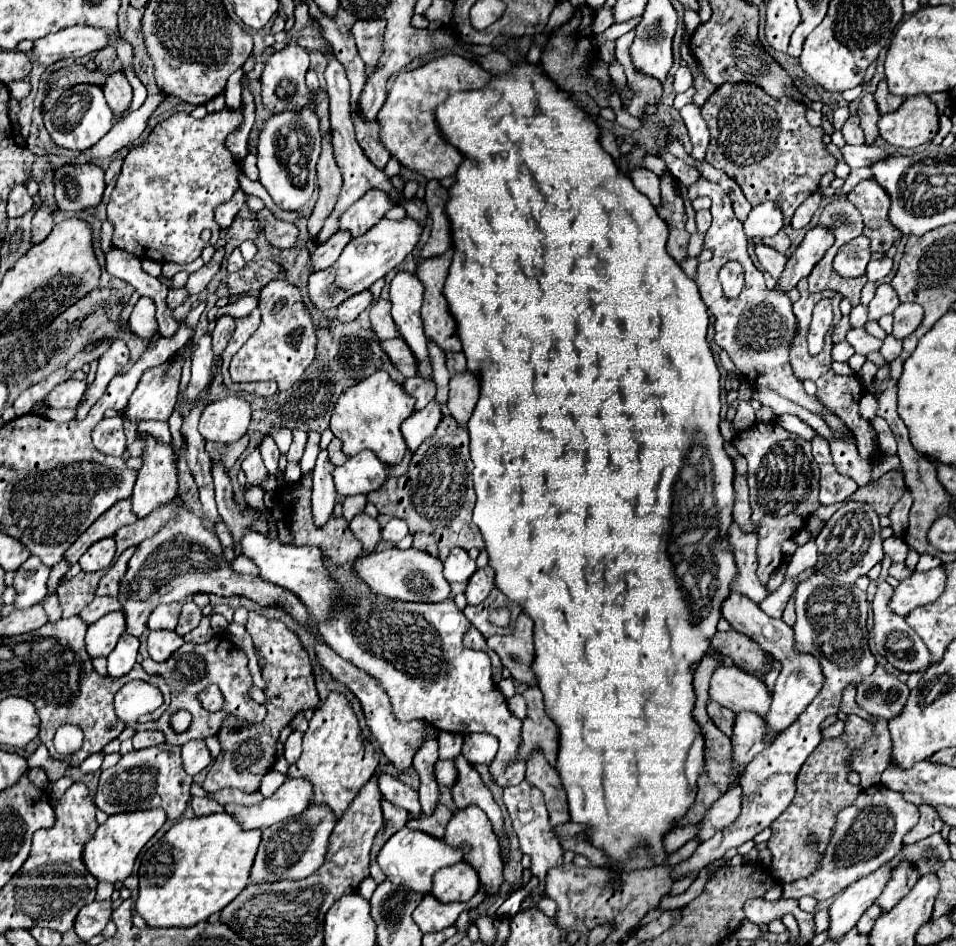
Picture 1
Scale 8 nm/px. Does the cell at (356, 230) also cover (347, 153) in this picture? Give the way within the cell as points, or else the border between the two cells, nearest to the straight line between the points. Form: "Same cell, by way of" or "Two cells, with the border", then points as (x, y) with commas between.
Two cells, with the border (338, 232), (338, 216), (341, 216), (342, 212), (345, 212), (355, 201), (364, 197), (369, 191), (378, 189), (378, 192), (380, 192)

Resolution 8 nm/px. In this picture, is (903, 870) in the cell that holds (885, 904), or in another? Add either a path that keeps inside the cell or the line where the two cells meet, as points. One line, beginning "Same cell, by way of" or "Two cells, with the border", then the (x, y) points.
Same cell, by way of (895, 887)

